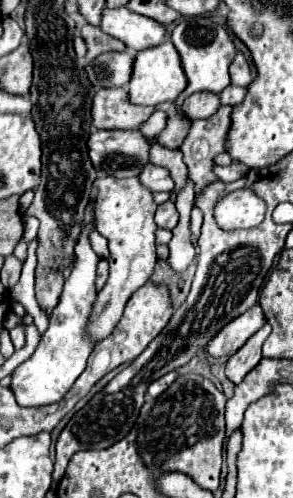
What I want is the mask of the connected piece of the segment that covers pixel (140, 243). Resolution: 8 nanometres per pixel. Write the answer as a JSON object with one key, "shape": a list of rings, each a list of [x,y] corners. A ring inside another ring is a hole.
{"shape":[[[105,176],[95,180],[99,190],[95,204],[95,228],[109,242],[109,278],[105,286],[97,292],[93,302],[93,310],[87,322],[87,334],[97,344],[105,340],[115,326],[119,324],[125,304],[135,290],[139,290],[151,276],[157,256],[155,256],[155,230],[157,224],[153,220],[157,204],[147,188],[139,184],[137,178],[115,178]]]}

